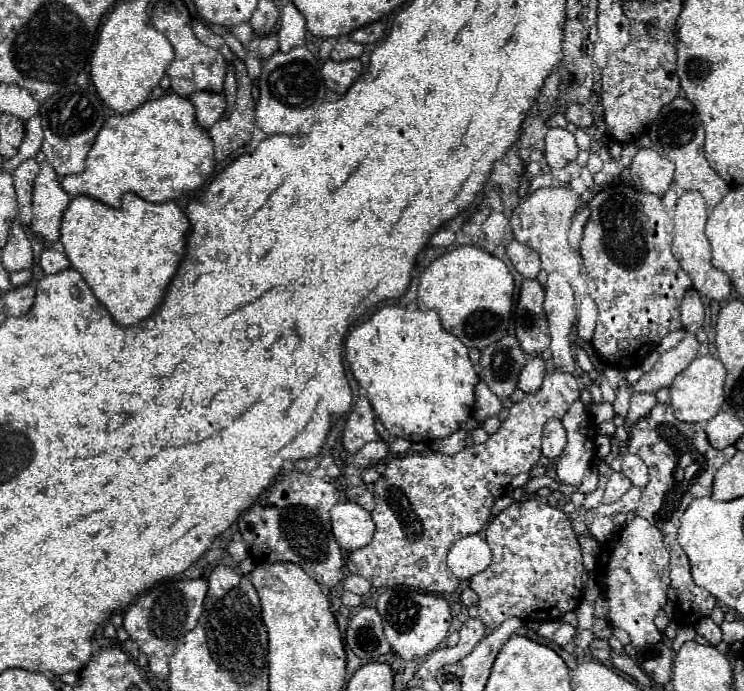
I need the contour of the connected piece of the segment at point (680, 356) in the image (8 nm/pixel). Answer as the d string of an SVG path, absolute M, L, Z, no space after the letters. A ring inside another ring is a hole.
M686 331L684 339L672 347L670 351L662 353L658 363L636 383L636 391L648 391L654 393L660 387L670 387L672 379L684 371L684 367L688 367L688 363L692 363L692 359L698 357L698 349L700 349L700 341L694 333Z

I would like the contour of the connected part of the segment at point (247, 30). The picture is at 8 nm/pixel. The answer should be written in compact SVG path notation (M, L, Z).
M240 23L240 25L234 25L232 29L232 35L236 37L236 39L240 39L240 43L244 45L244 49L248 49L248 43L252 43L252 27L248 25L248 23Z

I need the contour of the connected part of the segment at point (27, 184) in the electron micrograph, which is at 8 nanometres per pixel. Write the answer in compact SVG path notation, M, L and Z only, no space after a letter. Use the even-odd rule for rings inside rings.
M26 159L16 171L14 171L14 187L16 187L16 197L18 197L18 217L20 221L28 227L32 219L32 187L34 187L34 177L40 173L40 163L36 159Z

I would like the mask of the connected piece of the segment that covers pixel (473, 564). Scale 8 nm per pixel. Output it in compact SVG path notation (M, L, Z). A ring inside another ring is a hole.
M480 535L458 539L448 551L446 565L458 579L470 579L490 565L488 543Z

